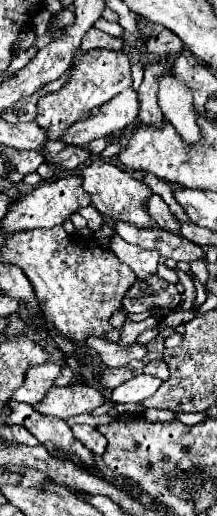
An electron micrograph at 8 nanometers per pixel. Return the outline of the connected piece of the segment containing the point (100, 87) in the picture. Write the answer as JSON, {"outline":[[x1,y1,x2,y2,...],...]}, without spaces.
{"outline":[[91,50,89,54,77,54,73,68,71,68,71,80,55,94,47,94,39,98,37,104,37,124,49,132,53,132,53,140,63,136,63,128,71,126,79,118,85,118,91,108,105,104,115,94,131,88,131,68,129,58,119,52,109,50]]}

